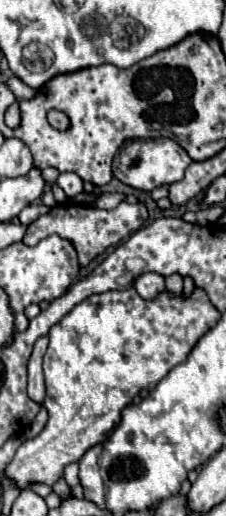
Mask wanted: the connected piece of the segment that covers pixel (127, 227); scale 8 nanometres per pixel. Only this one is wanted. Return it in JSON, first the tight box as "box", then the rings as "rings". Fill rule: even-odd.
{"box":[22,201,148,267],"rings":[[[66,201],[66,203],[54,205],[48,213],[40,215],[34,223],[30,223],[22,243],[32,247],[32,245],[40,243],[48,235],[60,235],[62,239],[68,239],[74,245],[74,249],[78,253],[80,267],[86,267],[94,257],[104,253],[108,247],[120,243],[130,233],[138,231],[146,223],[146,219],[148,219],[148,209],[142,203],[140,205],[130,205],[130,203],[122,201],[118,207],[106,211],[106,209],[98,209],[94,205]]]}

